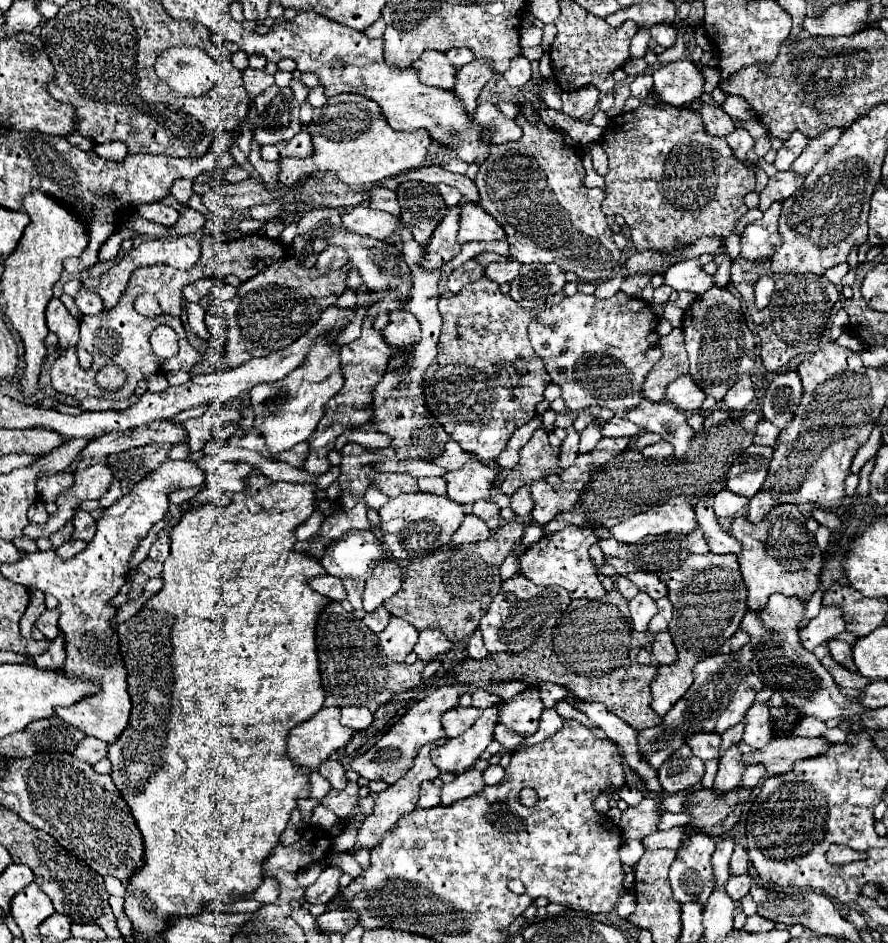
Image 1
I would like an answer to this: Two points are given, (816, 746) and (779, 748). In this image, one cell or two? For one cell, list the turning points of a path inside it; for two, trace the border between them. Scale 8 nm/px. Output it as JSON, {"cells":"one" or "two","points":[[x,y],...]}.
{"cells":"one","points":[[798,746]]}

